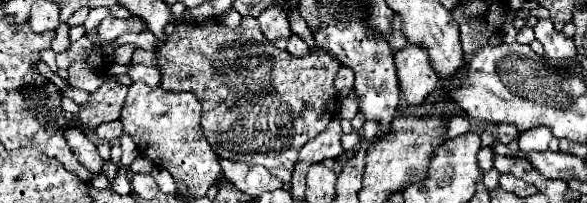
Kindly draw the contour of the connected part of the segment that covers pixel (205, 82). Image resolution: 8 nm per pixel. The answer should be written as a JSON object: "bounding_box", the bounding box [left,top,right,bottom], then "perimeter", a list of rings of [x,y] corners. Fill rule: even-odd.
{"bounding_box":[156,17,340,183],"perimeter":[[[244,17],[238,27],[230,29],[220,19],[208,19],[204,23],[176,25],[168,41],[156,49],[158,69],[162,73],[162,89],[166,91],[190,91],[202,105],[202,131],[212,151],[228,161],[246,165],[262,165],[280,181],[290,183],[300,149],[320,135],[326,125],[336,117],[338,93],[334,89],[334,77],[340,69],[338,59],[328,53],[308,53],[306,57],[292,57],[288,51],[274,47],[264,39],[254,17]]]}

